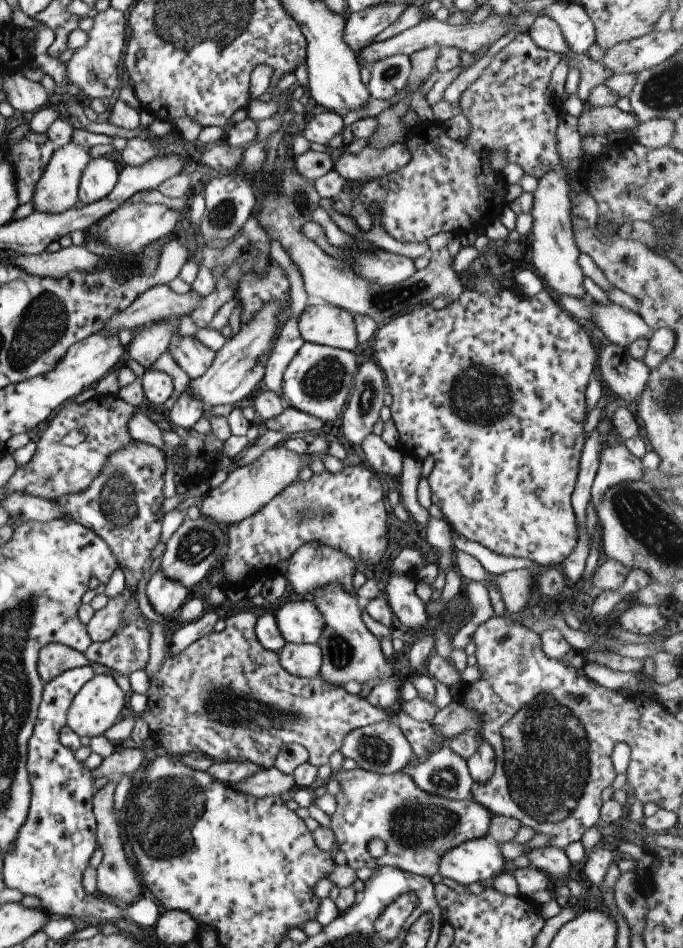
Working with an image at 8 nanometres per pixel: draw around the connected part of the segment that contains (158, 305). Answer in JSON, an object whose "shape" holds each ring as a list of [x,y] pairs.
{"shape":[[[157,285],[136,298],[125,310],[114,314],[99,331],[106,337],[116,337],[120,330],[133,330],[161,319],[190,315],[199,307],[202,296],[194,291],[176,294],[168,285]]]}

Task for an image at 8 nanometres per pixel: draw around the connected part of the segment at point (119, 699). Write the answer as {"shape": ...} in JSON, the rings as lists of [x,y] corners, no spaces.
{"shape":[[[95,675],[91,680],[86,682],[72,699],[68,712],[66,714],[68,728],[78,734],[78,736],[100,736],[106,732],[114,723],[120,719],[120,712],[126,706],[126,693],[121,690],[111,675]]]}

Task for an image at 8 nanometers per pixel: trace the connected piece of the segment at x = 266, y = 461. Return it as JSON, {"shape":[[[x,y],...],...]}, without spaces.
{"shape":[[[283,444],[270,448],[254,463],[228,473],[228,478],[218,488],[206,490],[205,500],[200,508],[201,517],[208,517],[213,522],[228,526],[257,514],[274,496],[298,478],[301,468],[309,466],[312,455],[298,455],[288,451]]]}

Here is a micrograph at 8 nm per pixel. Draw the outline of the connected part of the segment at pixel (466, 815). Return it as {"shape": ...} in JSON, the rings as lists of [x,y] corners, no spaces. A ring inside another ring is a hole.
{"shape":[[[362,768],[355,770],[341,769],[334,772],[332,778],[340,783],[340,792],[336,794],[336,810],[330,815],[330,829],[335,835],[335,847],[344,853],[347,864],[354,870],[369,868],[372,871],[392,866],[403,872],[431,878],[439,873],[441,859],[452,849],[464,842],[485,837],[491,822],[491,813],[472,798],[452,801],[439,795],[432,795],[421,790],[414,780],[404,771],[382,775]],[[380,840],[385,846],[385,854],[380,857],[370,855],[368,844]]]}

